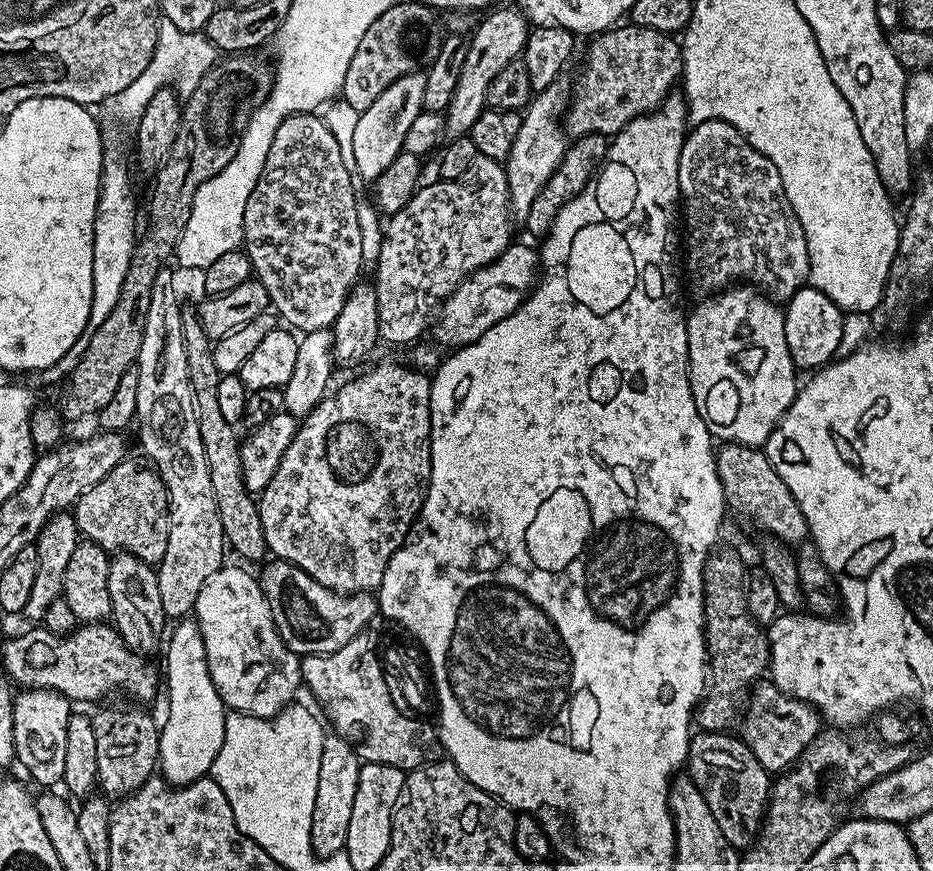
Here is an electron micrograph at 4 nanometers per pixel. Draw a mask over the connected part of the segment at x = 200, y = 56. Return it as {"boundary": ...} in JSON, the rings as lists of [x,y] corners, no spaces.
{"boundary":[[[166,19],[160,21],[160,33],[154,46],[154,54],[150,58],[150,64],[126,90],[122,90],[117,96],[112,97],[110,107],[112,112],[120,120],[130,120],[136,122],[150,98],[154,97],[159,88],[171,86],[181,97],[187,98],[198,86],[198,82],[217,63],[218,53],[215,45],[205,36],[204,32],[187,33],[178,30],[173,22]]]}

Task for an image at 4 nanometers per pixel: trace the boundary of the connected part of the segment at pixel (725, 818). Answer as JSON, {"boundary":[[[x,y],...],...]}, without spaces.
{"boundary":[[[697,731],[688,744],[686,772],[698,786],[702,798],[706,798],[706,806],[710,806],[710,814],[714,814],[718,822],[718,830],[726,834],[726,842],[738,850],[751,848],[764,823],[770,795],[770,773],[747,745],[732,734]]]}

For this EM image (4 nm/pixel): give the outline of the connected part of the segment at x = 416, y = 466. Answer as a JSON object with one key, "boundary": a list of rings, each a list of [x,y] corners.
{"boundary":[[[380,364],[377,368],[362,373],[357,380],[342,385],[337,392],[335,389],[331,394],[325,396],[309,416],[303,417],[294,442],[290,442],[286,454],[282,454],[282,462],[278,466],[278,470],[274,470],[274,478],[270,478],[270,486],[266,486],[266,490],[259,493],[258,496],[267,551],[275,559],[285,560],[298,566],[306,574],[310,574],[310,578],[314,578],[314,582],[335,592],[371,593],[373,590],[379,589],[390,558],[403,546],[408,531],[412,528],[412,523],[420,514],[420,508],[424,504],[424,495],[428,493],[428,479],[432,473],[432,415],[430,414],[432,381],[421,369],[405,364]]]}

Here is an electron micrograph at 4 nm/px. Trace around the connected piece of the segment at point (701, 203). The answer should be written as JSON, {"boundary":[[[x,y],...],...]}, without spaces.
{"boundary":[[[705,120],[695,125],[685,135],[684,145],[680,151],[678,162],[678,182],[680,183],[680,200],[682,201],[682,228],[688,231],[688,276],[692,284],[700,294],[715,294],[723,292],[725,288],[735,285],[737,282],[747,282],[765,293],[769,300],[787,302],[800,288],[808,284],[808,271],[810,270],[810,258],[806,250],[806,238],[802,230],[802,222],[798,222],[798,214],[790,206],[790,198],[786,198],[786,190],[782,190],[782,178],[770,158],[766,158],[735,128],[725,120]]]}

